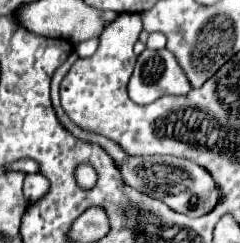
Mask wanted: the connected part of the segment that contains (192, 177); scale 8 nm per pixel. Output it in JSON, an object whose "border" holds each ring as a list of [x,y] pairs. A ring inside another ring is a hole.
{"border":[[[73,50],[73,54],[55,70],[53,80],[51,80],[51,100],[53,100],[53,108],[55,108],[55,112],[57,112],[57,118],[63,122],[63,126],[65,126],[67,130],[71,130],[71,134],[75,134],[77,138],[83,138],[83,140],[87,140],[87,142],[95,142],[95,144],[99,144],[99,146],[105,146],[107,154],[111,154],[111,156],[115,158],[115,164],[121,168],[121,174],[123,174],[123,178],[125,178],[125,182],[127,182],[129,186],[133,186],[133,188],[137,188],[137,190],[141,190],[141,192],[145,192],[145,194],[149,194],[149,196],[153,196],[153,198],[163,200],[163,202],[165,202],[169,208],[173,208],[175,212],[181,212],[181,214],[187,214],[187,216],[205,216],[205,214],[209,214],[209,212],[217,206],[217,202],[219,202],[219,198],[221,198],[221,190],[219,190],[217,182],[213,180],[213,176],[211,176],[205,168],[197,166],[197,164],[191,162],[191,160],[183,160],[183,158],[175,158],[175,156],[129,156],[127,152],[123,152],[123,148],[121,148],[115,140],[105,138],[105,136],[95,134],[95,132],[89,132],[89,130],[83,130],[81,126],[77,126],[77,124],[65,114],[65,110],[61,108],[61,102],[59,102],[59,84],[61,84],[63,76],[67,74],[67,70],[73,66],[73,62],[75,62],[77,58],[79,58],[79,56],[77,56],[77,52]]]}

